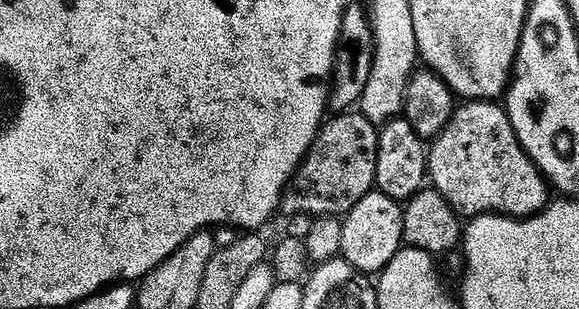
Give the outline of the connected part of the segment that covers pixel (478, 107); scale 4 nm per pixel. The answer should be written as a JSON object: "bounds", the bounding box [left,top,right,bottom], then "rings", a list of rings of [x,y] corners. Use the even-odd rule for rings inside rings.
{"bounds":[428,101,550,219],"rings":[[[470,101],[461,104],[452,114],[451,123],[431,142],[428,154],[428,171],[431,188],[448,200],[461,218],[471,219],[486,213],[499,213],[505,217],[534,217],[549,204],[550,186],[540,168],[520,146],[514,127],[503,104],[490,101]]]}

